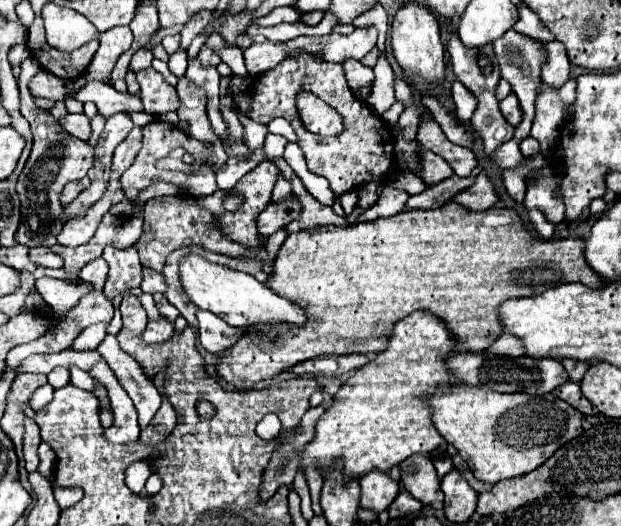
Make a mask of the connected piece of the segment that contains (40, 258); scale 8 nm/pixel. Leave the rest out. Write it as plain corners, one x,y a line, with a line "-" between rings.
33,247
29,251
31,261
43,267
63,267
63,259
59,259
57,253
51,251
51,247

